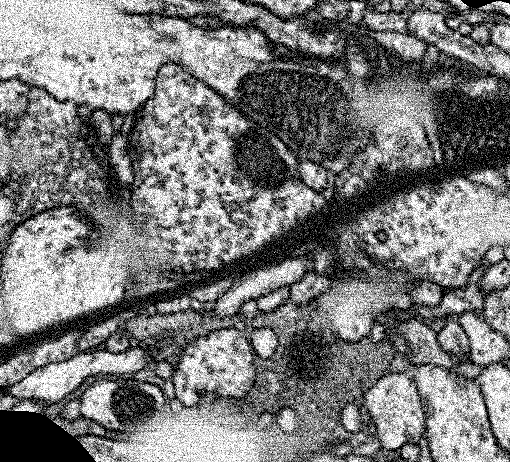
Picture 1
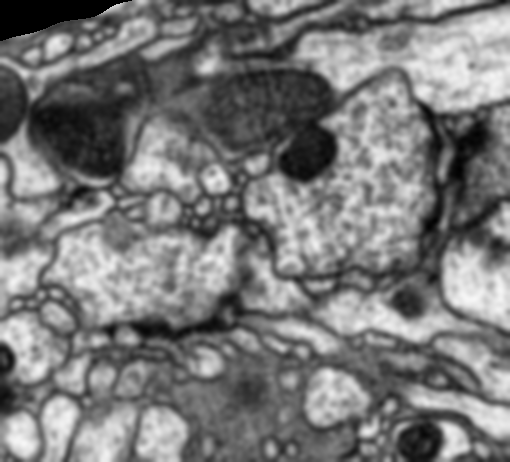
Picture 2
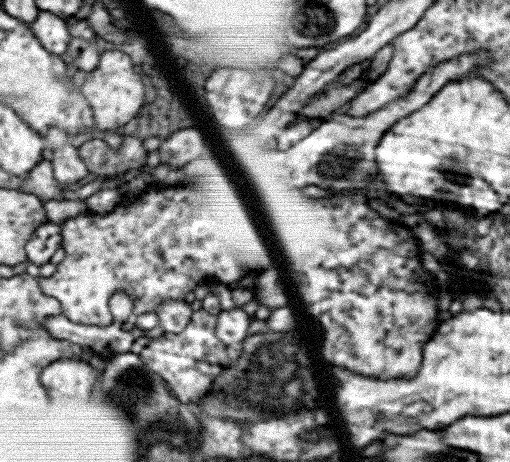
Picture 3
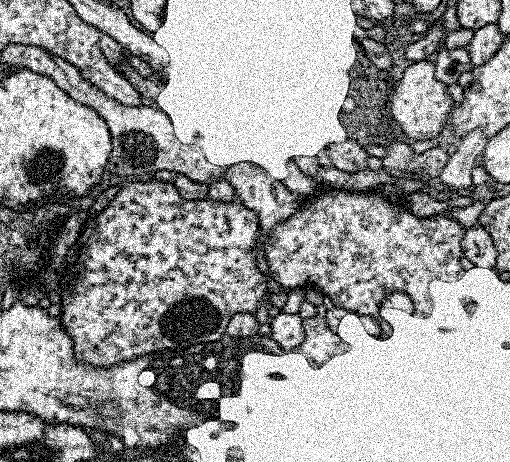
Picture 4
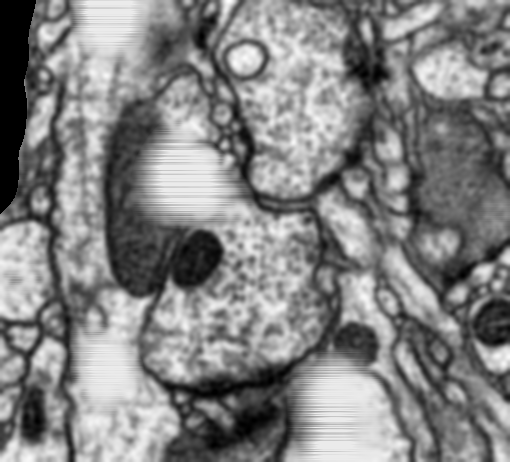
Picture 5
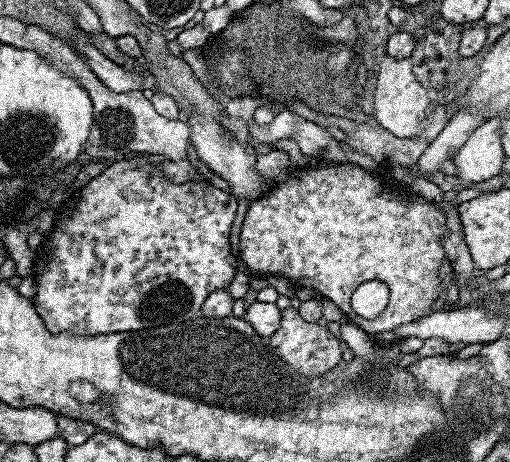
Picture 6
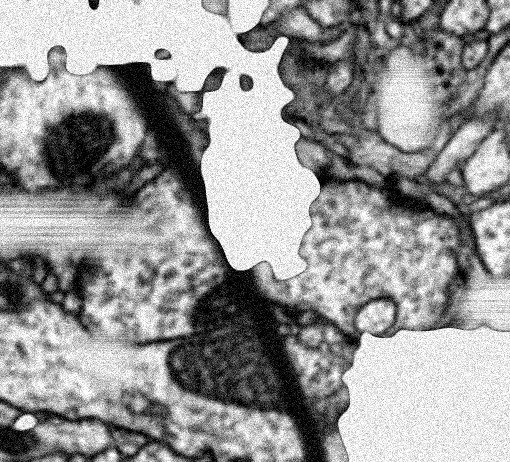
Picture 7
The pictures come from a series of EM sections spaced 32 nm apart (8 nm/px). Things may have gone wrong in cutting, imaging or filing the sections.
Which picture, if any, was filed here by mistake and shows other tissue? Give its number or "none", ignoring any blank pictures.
none

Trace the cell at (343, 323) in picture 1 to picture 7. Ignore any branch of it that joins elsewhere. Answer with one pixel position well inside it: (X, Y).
(308, 155)

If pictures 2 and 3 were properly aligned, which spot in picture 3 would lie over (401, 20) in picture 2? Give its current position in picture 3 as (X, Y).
(433, 426)

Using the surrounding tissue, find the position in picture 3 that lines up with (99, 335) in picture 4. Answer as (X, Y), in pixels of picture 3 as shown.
(392, 343)

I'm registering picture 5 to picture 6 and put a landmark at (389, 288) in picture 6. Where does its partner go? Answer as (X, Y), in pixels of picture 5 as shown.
(261, 43)

